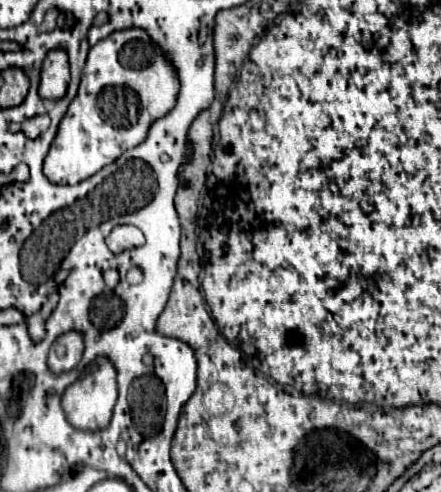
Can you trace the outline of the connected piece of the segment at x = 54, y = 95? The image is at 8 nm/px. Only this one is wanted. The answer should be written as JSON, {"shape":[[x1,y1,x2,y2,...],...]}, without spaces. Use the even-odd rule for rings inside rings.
{"shape":[[61,49,49,51,41,67,41,83,39,95,49,101,57,101,67,93,71,75,69,75,69,59,67,53]]}

